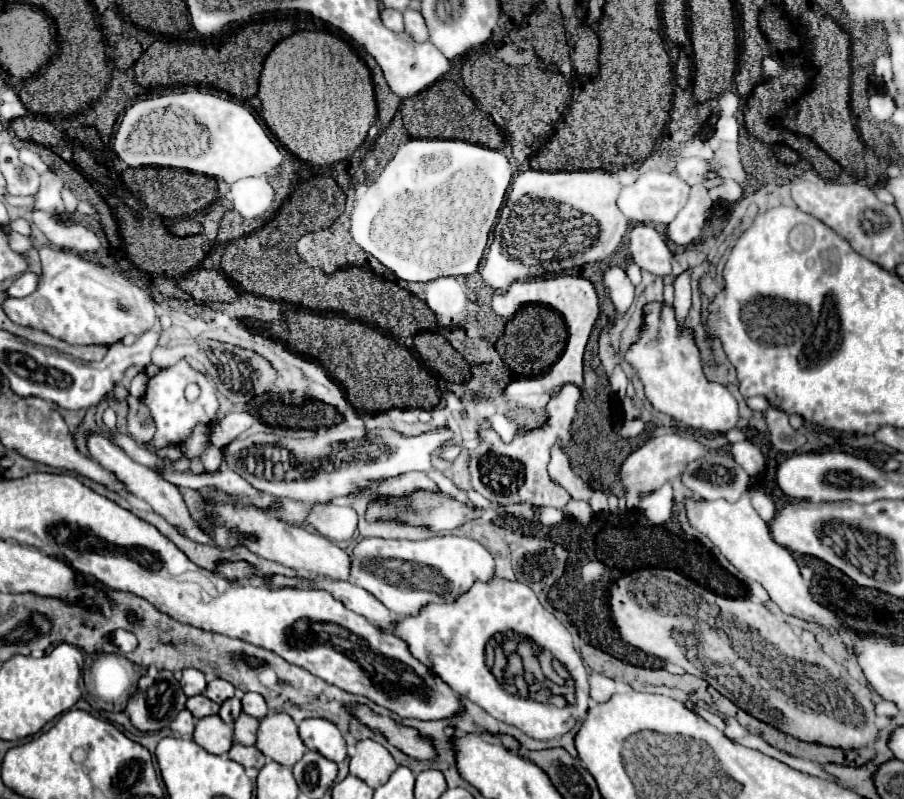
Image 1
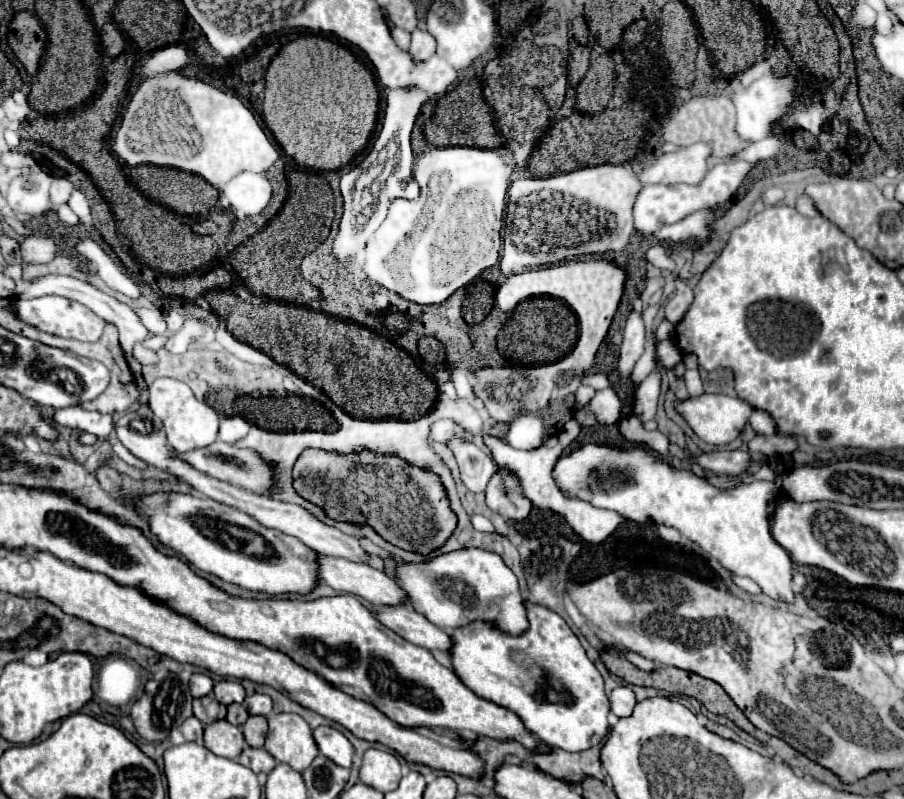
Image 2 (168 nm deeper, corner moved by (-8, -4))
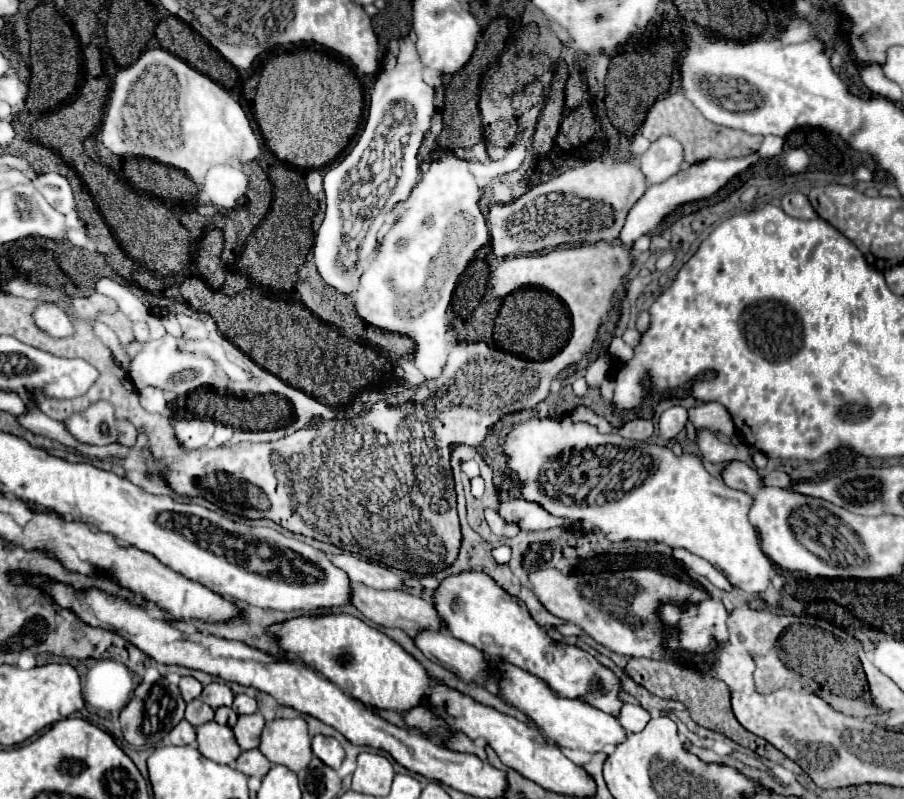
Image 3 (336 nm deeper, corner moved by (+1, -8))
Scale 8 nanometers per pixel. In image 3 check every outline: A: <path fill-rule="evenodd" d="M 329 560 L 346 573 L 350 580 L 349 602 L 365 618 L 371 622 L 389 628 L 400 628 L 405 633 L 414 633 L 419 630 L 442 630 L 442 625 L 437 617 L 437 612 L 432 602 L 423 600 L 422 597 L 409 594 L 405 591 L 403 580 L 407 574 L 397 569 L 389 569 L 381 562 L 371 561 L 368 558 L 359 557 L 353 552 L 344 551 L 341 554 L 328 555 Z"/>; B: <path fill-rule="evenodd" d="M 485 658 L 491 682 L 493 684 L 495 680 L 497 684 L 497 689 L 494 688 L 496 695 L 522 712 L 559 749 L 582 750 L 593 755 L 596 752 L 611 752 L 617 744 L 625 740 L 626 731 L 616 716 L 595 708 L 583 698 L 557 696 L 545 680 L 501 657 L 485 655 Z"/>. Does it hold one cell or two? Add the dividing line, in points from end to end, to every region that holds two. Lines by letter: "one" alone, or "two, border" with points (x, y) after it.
A: two, border (350, 581), (360, 581), (376, 588), (404, 590)
B: one

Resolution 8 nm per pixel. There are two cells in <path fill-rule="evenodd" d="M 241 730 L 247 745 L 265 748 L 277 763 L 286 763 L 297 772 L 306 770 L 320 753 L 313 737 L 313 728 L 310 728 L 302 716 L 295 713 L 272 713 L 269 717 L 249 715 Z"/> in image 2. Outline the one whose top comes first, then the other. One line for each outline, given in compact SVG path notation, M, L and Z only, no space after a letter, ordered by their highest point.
M272 713L267 717L268 732L265 750L277 763L286 763L297 772L312 764L320 750L310 728L302 716L295 713Z
M249 715L246 722L242 724L245 742L252 748L264 747L265 737L268 732L267 717L262 715Z

